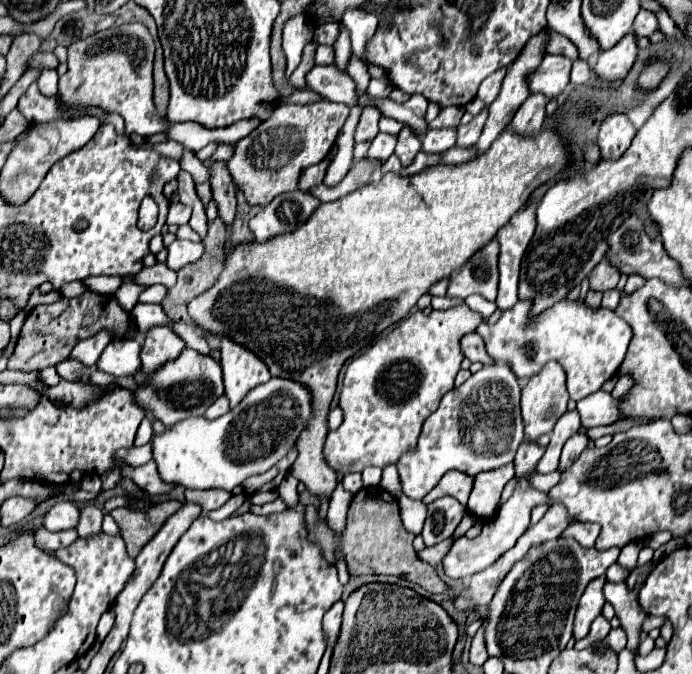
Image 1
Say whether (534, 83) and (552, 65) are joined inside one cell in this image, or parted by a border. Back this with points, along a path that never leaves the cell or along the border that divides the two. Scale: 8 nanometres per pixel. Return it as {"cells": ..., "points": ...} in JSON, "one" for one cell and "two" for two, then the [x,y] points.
{"cells":"one","points":[[541,82]]}

